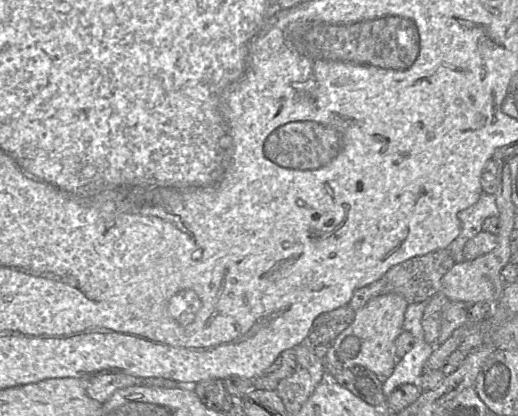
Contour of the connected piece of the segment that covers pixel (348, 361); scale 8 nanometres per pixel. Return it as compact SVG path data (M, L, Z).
M388 293L369 300L355 311L353 322L329 345L324 359L326 378L329 373L354 366L362 366L376 374L384 383L396 365L395 340L404 331L403 323L409 303L401 295Z

